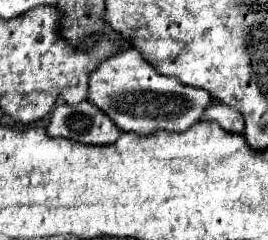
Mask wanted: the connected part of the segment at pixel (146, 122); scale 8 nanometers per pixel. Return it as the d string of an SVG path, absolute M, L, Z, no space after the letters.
M137 48L111 56L91 72L87 100L101 108L123 132L135 134L153 134L157 130L185 132L201 120L207 106L215 104L207 90L183 86L177 78L159 74Z

